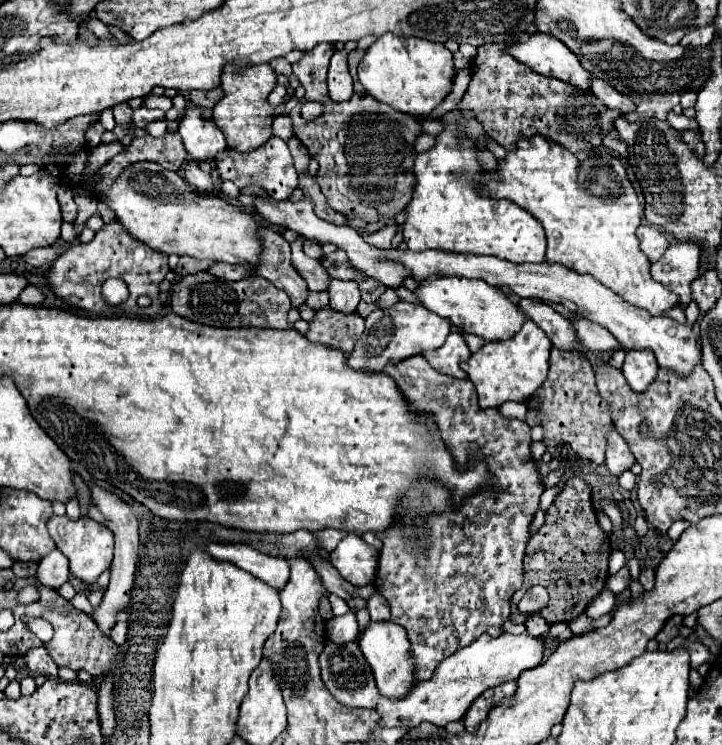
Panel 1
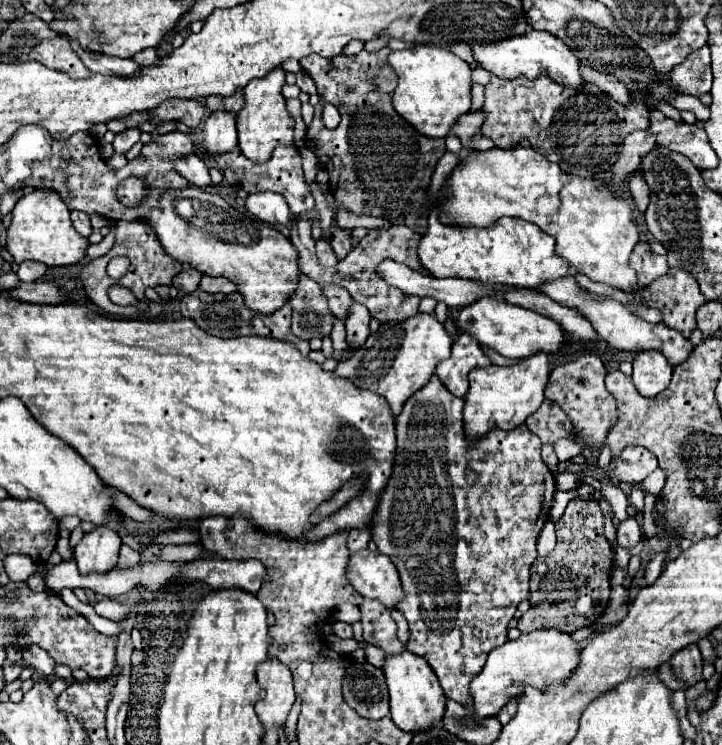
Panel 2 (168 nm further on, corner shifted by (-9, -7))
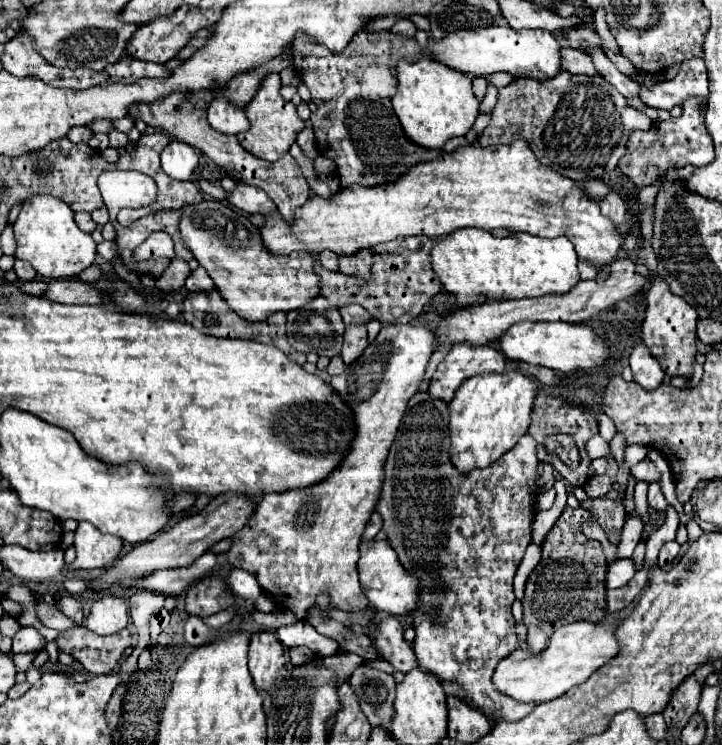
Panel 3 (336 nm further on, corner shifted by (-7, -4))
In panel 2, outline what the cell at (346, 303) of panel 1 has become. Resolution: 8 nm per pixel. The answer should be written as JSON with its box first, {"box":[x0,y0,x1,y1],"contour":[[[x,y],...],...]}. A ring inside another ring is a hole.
{"box":[345,302,371,350],"contour":[[[353,302],[351,312],[349,312],[347,320],[345,320],[347,344],[353,350],[357,350],[357,348],[361,348],[361,344],[365,344],[365,340],[369,336],[369,320],[371,320],[371,316],[369,316],[367,308],[363,304],[359,304],[359,302]]]}

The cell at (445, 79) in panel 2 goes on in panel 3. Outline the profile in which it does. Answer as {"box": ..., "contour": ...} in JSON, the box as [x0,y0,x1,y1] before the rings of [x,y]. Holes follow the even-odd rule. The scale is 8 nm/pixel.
{"box":[393,55,479,149],"contour":[[[421,55],[417,61],[399,59],[397,79],[399,89],[393,97],[393,109],[403,131],[407,131],[407,137],[411,137],[417,145],[439,149],[447,139],[465,135],[475,123],[475,117],[479,115],[479,101],[473,95],[469,73],[449,69],[431,55]]]}

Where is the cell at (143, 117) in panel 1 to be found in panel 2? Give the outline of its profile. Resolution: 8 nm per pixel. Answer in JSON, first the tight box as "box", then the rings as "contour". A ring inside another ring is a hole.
{"box":[113,128,141,154],"contour":[[[129,128],[129,130],[121,132],[121,134],[117,134],[115,140],[113,140],[113,148],[115,148],[115,152],[125,154],[135,142],[139,142],[139,136],[141,136],[141,130],[139,130],[139,128]]]}

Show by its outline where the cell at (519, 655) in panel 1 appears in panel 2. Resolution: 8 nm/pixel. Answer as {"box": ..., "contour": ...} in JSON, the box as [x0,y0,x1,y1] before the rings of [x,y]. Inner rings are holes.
{"box":[469,628,581,718],"contour":[[[557,628],[537,630],[533,634],[521,636],[519,640],[509,640],[489,654],[481,674],[471,680],[473,706],[469,708],[479,718],[487,718],[495,716],[507,702],[519,700],[525,692],[525,686],[545,690],[553,682],[565,684],[573,674],[573,668],[577,668],[579,656],[581,656],[581,644],[575,642],[571,634],[561,632]]]}

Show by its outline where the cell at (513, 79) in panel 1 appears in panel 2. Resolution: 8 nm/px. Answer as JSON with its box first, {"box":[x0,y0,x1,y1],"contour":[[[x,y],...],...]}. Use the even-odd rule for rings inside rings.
{"box":[481,76,649,178],"contour":[[[491,76],[491,82],[485,86],[483,110],[487,120],[481,132],[489,136],[495,146],[511,148],[527,140],[537,152],[557,162],[563,172],[581,178],[607,172],[619,158],[623,140],[635,130],[649,128],[649,108],[645,104],[631,102],[623,106],[597,86],[583,84],[581,88],[569,88],[557,84],[549,76],[539,76],[535,80],[525,76],[513,80]]]}

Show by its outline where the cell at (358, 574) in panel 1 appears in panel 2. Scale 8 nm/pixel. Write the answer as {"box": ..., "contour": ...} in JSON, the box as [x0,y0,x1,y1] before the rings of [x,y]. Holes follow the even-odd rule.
{"box":[347,552,405,608],"contour":[[[355,552],[349,562],[347,578],[361,596],[379,600],[387,608],[395,608],[405,594],[397,576],[397,568],[393,568],[389,556],[381,552]]]}

